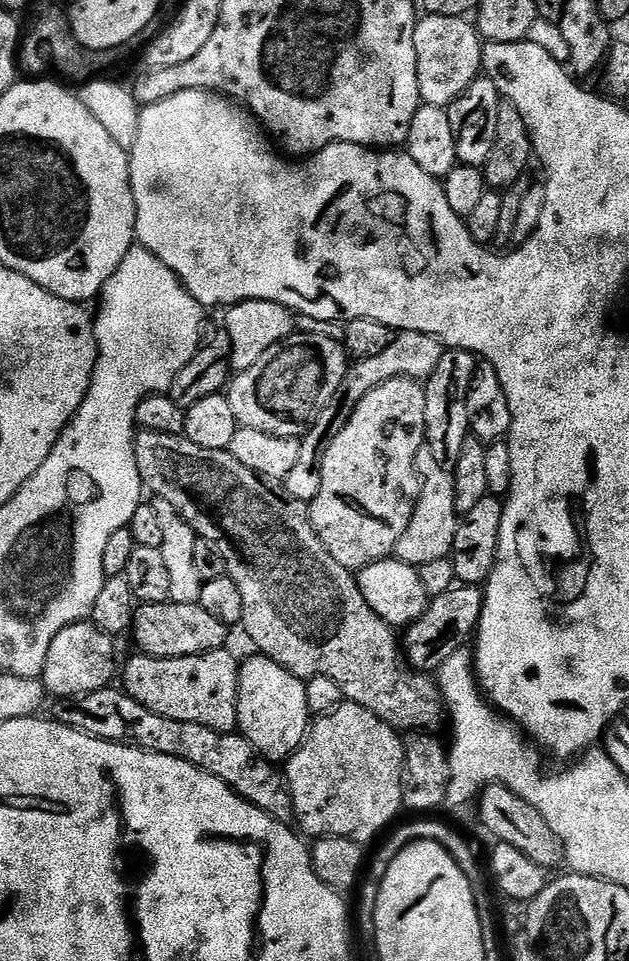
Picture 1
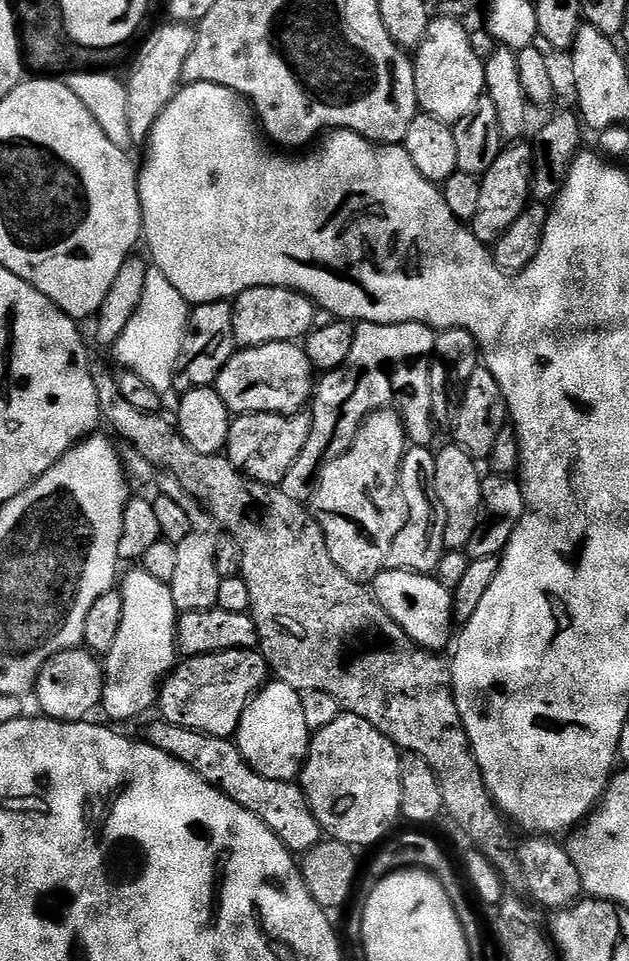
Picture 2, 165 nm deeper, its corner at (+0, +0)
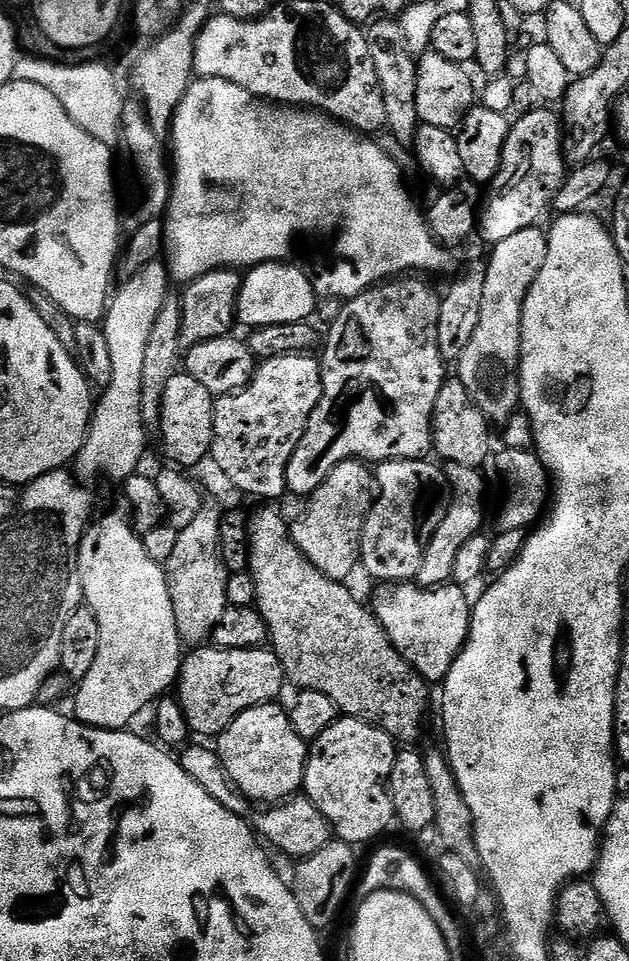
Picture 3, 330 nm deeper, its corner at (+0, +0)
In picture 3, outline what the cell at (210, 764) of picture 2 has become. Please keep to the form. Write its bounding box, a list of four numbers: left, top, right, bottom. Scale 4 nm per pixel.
[178,747,334,862]

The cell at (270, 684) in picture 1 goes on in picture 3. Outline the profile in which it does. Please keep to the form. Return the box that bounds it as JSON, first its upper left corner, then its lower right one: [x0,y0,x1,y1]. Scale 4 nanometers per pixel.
[218,702,309,806]

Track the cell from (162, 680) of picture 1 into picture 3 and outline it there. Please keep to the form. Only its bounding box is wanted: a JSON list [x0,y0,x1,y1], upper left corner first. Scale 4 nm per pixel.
[178,646,286,737]

